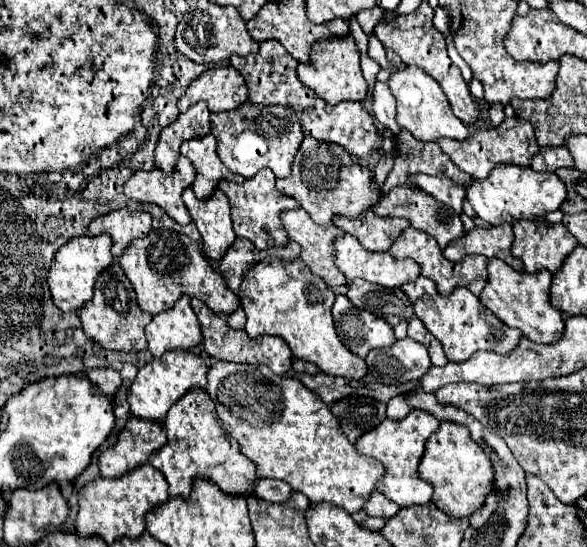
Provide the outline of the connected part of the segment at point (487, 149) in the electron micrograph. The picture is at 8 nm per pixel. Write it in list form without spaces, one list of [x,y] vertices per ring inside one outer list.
[[[506,118],[500,126],[484,130],[484,132],[474,132],[470,134],[466,140],[452,140],[452,138],[442,138],[436,140],[436,144],[442,148],[442,152],[466,174],[470,174],[472,178],[484,178],[490,174],[490,170],[500,164],[518,164],[518,166],[530,166],[532,156],[540,150],[536,138],[534,138],[534,130],[532,124],[520,120],[520,118]]]

